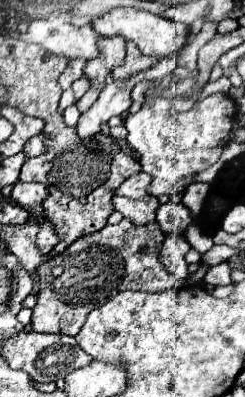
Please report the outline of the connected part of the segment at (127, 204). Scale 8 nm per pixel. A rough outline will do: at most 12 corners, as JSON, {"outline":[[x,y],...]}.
{"outline":[[115,195],[113,207],[133,225],[155,221],[159,201]]}

